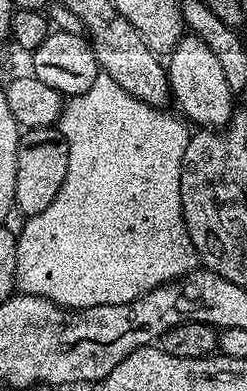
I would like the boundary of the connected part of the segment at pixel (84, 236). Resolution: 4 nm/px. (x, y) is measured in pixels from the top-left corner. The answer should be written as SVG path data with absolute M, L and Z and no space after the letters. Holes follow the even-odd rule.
M102 71L97 75L97 79L93 79L93 87L89 87L89 91L85 91L80 97L70 98L64 104L57 128L67 143L69 171L65 171L65 183L61 183L57 199L53 199L53 203L49 203L49 207L45 207L41 215L26 218L22 222L23 229L18 230L17 236L23 240L23 277L97 277L97 269L105 269L103 277L111 277L111 305L120 305L153 291L158 285L186 277L199 265L199 256L196 255L193 243L189 239L189 231L185 227L181 211L181 159L185 155L185 147L189 143L191 133L186 120L180 119L174 112L166 113L167 111L166 108L147 105L142 99L135 98ZM139 233L159 234L156 235L155 241L139 241Z

